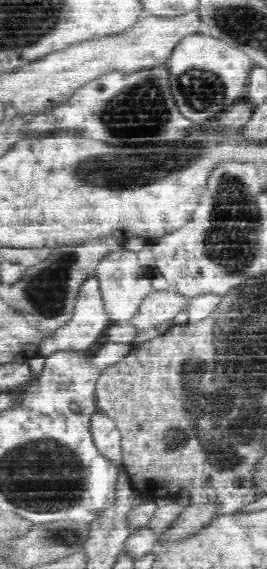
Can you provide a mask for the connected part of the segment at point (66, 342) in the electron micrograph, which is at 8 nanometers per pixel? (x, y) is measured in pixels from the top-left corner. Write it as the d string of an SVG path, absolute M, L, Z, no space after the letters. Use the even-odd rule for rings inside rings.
M92 271L80 285L80 289L76 298L73 316L68 320L64 327L56 331L54 335L44 338L38 345L37 356L48 358L53 351L60 350L87 350L90 345L95 343L105 329L110 327L110 318L106 315L103 299L101 294L101 287L99 284L99 277L95 271Z

